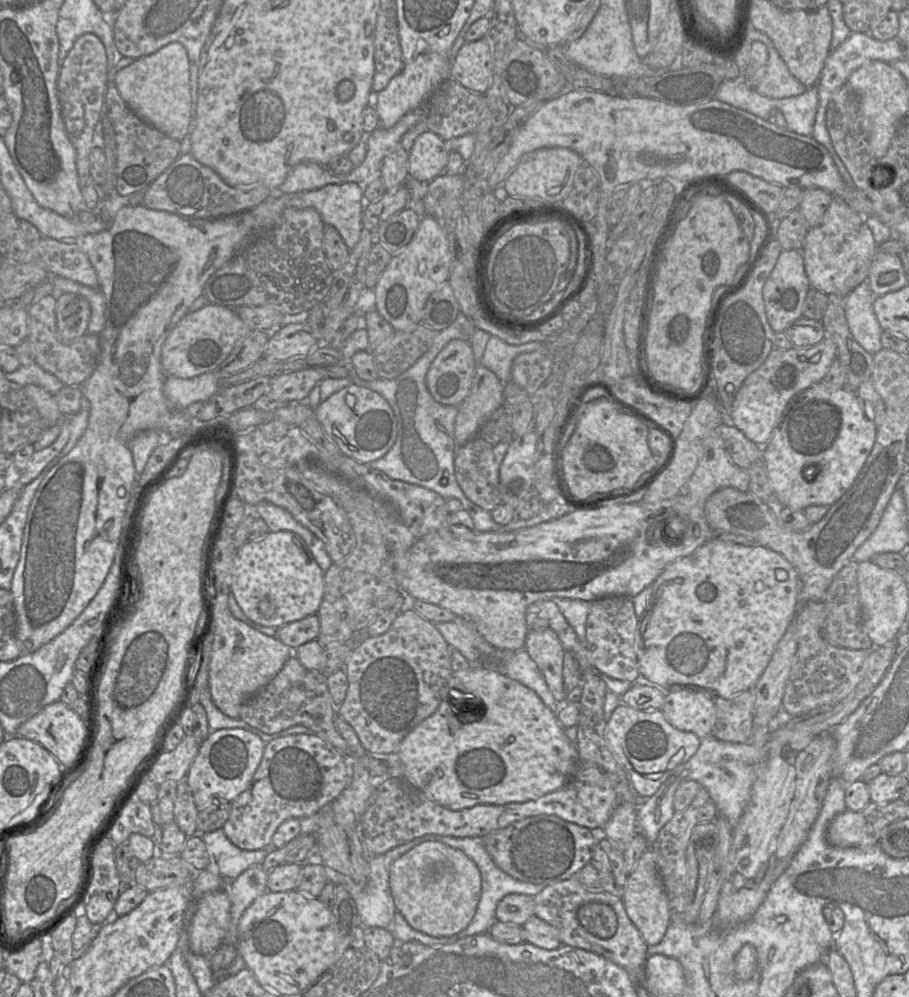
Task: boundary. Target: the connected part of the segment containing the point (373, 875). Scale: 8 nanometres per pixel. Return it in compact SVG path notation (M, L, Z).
M425 835L412 841L399 845L379 856L372 857L369 864L369 880L365 886L359 886L354 882L347 882L345 887L356 902L357 910L364 927L379 927L389 929L397 911L390 889L390 869L392 864L407 851L420 843L429 840L432 835Z

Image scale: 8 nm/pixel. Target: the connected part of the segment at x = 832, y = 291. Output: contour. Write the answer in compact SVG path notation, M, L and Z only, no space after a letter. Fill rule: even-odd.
M834 197L824 213L821 223L809 228L801 253L804 268L812 289L829 297L846 297L866 280L877 243L865 222L865 217Z

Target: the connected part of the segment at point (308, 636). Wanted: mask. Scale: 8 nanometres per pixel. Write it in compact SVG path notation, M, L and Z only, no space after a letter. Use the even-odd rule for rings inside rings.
M313 614L278 627L275 638L295 649L307 642L316 640L319 633L320 620L317 614Z

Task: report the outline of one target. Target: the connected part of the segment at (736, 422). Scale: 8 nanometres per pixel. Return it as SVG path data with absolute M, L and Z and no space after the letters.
M825 337L818 344L809 347L789 350L773 349L764 363L744 380L737 391L730 410L731 424L752 442L764 446L770 440L773 430L790 400L812 385L819 383L835 359L836 346L829 337Z

